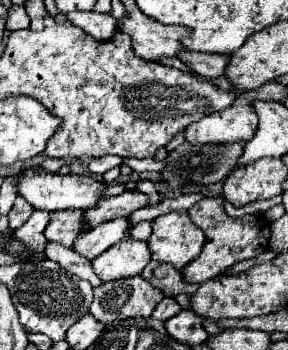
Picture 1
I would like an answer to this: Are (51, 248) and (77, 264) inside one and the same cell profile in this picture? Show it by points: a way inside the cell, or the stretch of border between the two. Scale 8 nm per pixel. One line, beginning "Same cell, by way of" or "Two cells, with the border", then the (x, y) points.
Same cell, by way of (66, 256)

